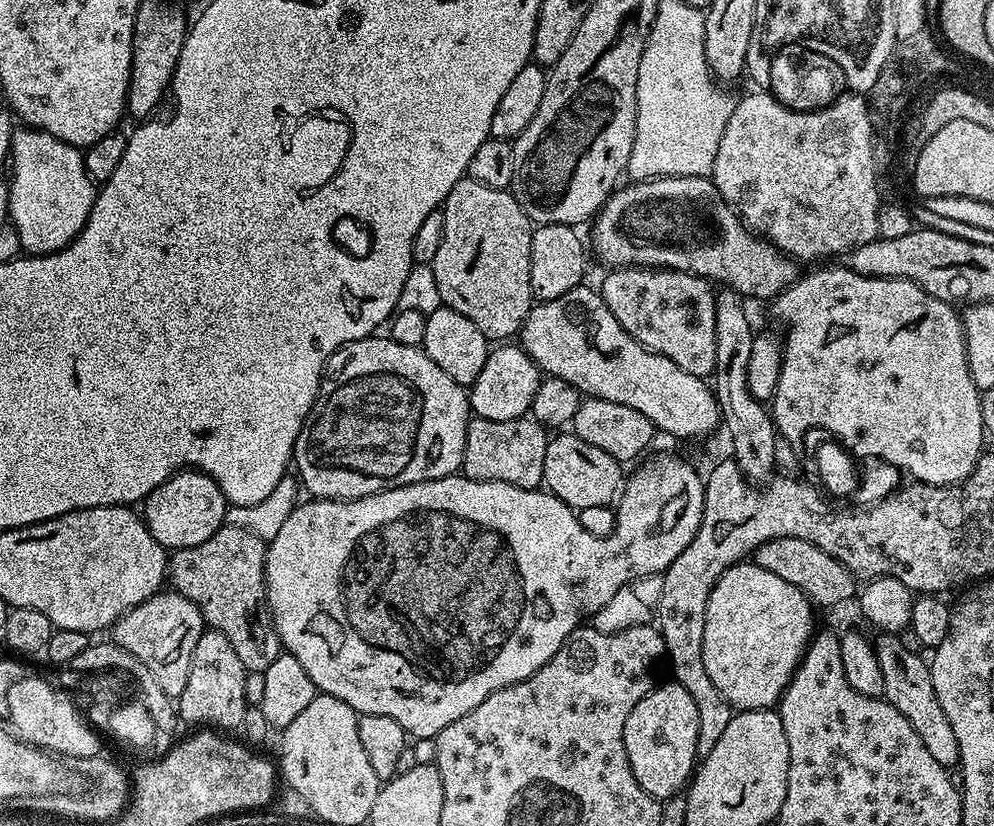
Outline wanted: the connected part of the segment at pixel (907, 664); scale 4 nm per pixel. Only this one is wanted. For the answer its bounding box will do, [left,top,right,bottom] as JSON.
[875,634,960,770]

